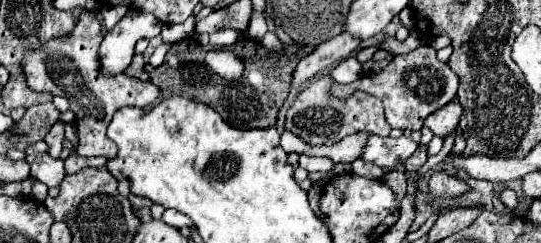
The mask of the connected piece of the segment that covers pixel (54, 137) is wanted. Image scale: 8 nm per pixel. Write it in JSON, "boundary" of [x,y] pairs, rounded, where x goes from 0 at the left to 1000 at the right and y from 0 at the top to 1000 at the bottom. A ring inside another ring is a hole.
{"boundary":[[[105,498],[94,523],[94,539],[83,556],[83,588],[91,597],[91,638],[98,654],[109,654],[109,638],[113,638],[113,523],[116,523],[116,506]]]}

